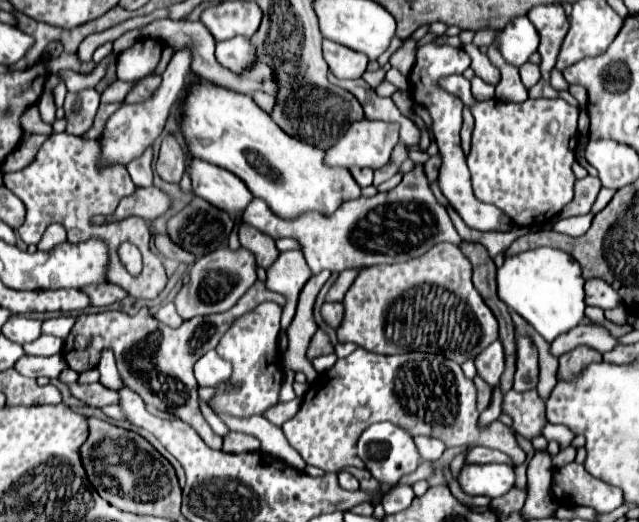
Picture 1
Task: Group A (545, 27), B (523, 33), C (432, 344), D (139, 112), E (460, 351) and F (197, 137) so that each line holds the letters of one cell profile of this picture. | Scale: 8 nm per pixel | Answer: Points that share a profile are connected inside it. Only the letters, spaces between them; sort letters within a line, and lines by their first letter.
A
B
C E
D
F

